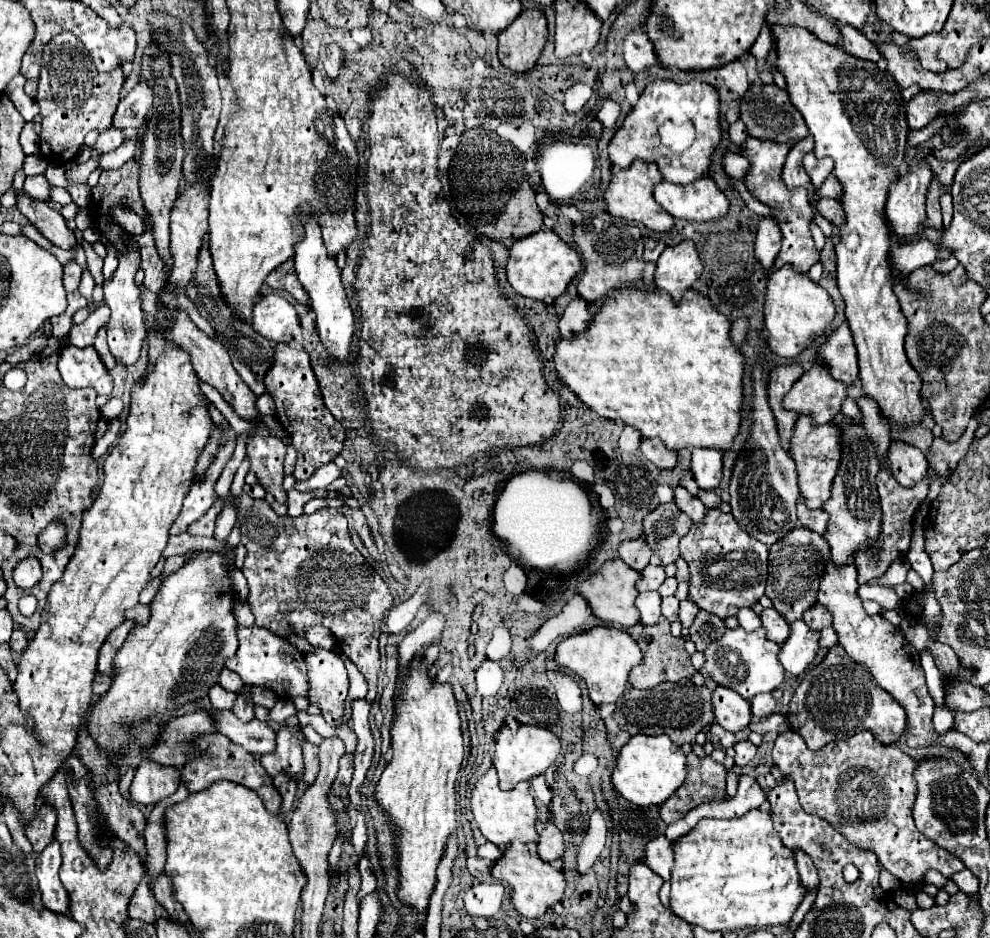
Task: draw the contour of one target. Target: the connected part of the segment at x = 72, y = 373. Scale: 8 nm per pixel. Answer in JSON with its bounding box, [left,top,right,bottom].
[58,347,114,395]

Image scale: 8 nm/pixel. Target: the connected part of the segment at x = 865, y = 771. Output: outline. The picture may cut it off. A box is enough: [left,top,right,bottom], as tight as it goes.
[772,731,966,885]

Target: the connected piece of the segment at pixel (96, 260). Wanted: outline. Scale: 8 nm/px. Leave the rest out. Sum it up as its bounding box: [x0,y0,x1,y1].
[82,241,104,285]

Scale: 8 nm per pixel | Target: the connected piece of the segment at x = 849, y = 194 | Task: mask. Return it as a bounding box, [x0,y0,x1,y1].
[774,27,924,425]

